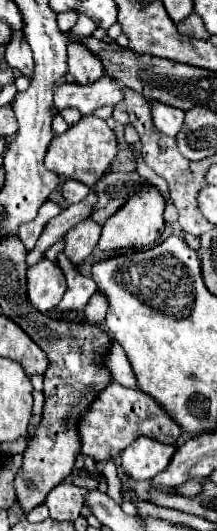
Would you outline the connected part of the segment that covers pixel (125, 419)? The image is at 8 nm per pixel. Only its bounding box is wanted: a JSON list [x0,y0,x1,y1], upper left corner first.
[80,384,180,462]

